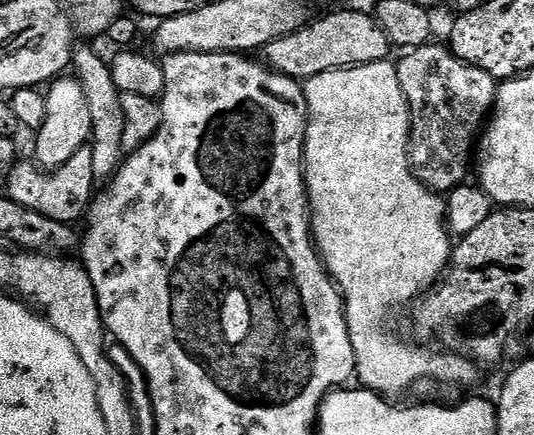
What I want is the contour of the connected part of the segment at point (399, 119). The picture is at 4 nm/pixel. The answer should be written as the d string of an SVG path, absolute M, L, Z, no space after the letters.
M387 59L381 61L380 63L368 63L367 65L357 65L351 69L337 69L336 71L324 71L324 75L316 75L315 77L310 77L305 83L304 88L306 91L306 152L304 154L304 172L306 174L306 196L308 198L308 204L310 206L310 228L312 230L312 236L314 239L314 244L317 245L319 254L322 259L322 264L325 265L327 273L329 273L330 278L333 279L335 285L338 286L338 291L342 295L343 302L346 307L346 322L348 323L348 331L350 332L350 338L352 339L352 351L354 352L354 371L359 381L365 388L372 390L373 393L379 394L387 399L394 399L397 393L406 393L409 391L413 385L418 385L422 380L427 377L430 381L439 381L442 385L474 385L478 381L478 373L480 373L479 366L475 365L474 362L466 360L464 357L459 357L453 353L447 353L445 351L437 351L438 353L433 353L430 349L417 349L414 345L401 345L398 341L393 341L388 334L382 330L382 324L386 321L386 316L393 311L397 305L409 306L411 303L417 302L418 298L422 296L423 293L434 288L436 282L445 274L449 263L450 254L452 252L452 237L448 232L446 224L446 201L443 200L439 194L429 190L425 185L420 184L416 179L416 175L412 170L410 170L410 108L408 103L404 99L404 93L400 91L400 79L398 78L398 66L393 60Z

